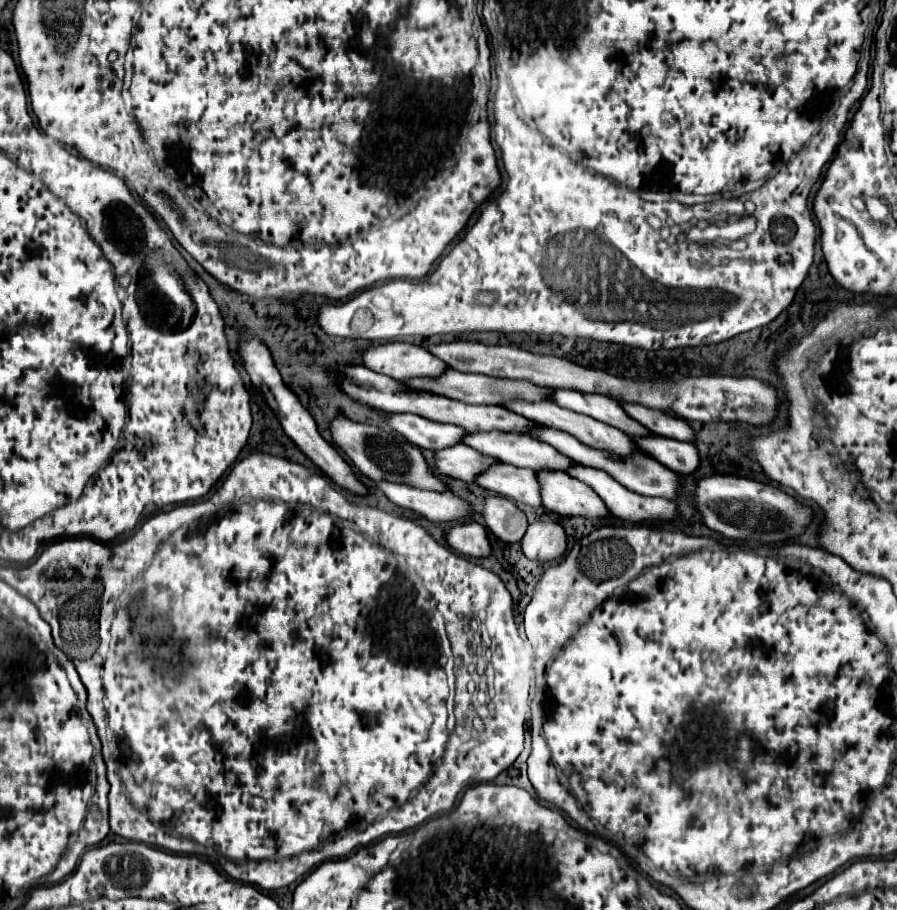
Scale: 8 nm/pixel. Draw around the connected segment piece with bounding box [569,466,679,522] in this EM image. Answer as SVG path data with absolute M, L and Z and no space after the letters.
M575 466L569 470L571 476L579 478L585 484L591 484L591 488L603 496L603 502L611 510L613 516L629 522L643 522L643 520L659 520L659 522L673 522L679 512L677 506L663 498L647 498L641 494L635 494L621 486L617 480L613 480L607 472L589 468L589 466Z

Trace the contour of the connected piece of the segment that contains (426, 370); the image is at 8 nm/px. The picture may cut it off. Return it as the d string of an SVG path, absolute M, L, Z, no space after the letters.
M393 342L385 346L369 348L363 354L365 366L373 372L391 376L395 380L411 380L411 378L439 378L447 372L447 364L433 356L423 346Z

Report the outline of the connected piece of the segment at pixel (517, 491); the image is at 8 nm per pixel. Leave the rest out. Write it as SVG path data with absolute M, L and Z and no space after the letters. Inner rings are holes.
M499 464L489 468L477 478L477 484L505 496L509 500L539 508L543 506L541 502L541 488L537 474L529 468L517 468L511 464Z

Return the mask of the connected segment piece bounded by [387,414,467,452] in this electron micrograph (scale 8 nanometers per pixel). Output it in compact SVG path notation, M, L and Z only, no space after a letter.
M391 414L387 416L387 422L393 430L403 434L411 444L435 452L455 446L457 442L461 442L463 436L467 436L467 430L459 426L431 422L417 414Z

